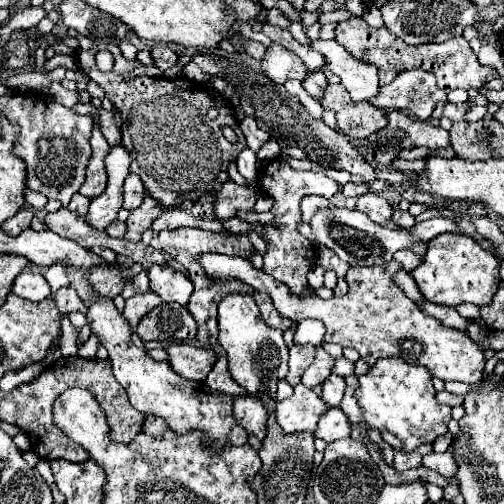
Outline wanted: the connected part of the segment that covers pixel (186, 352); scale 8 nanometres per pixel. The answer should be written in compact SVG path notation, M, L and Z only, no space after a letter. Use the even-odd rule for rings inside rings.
M173 344L167 348L167 354L171 368L179 376L195 382L203 382L217 362L217 354L211 348L199 348L189 344Z

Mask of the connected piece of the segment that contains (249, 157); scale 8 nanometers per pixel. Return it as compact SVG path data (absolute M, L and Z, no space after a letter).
M245 148L245 150L241 152L241 156L237 156L237 168L239 168L241 176L243 176L247 182L255 180L255 152L249 150L249 148Z

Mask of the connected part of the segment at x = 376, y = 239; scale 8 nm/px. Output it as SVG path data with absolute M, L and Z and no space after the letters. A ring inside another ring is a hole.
M337 206L329 208L329 220L311 220L311 228L315 230L315 236L317 236L313 244L317 244L317 246L323 244L323 246L331 248L349 266L387 264L387 262L391 262L393 254L401 248L411 248L417 242L429 242L435 236L445 234L445 232L461 232L459 226L453 220L445 218L445 216L425 220L421 224L415 224L409 230L391 230L387 226L375 224L373 220L369 220L369 216L365 216L357 210L337 208Z

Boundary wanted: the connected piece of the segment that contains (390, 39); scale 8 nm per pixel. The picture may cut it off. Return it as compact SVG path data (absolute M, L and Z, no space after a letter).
M351 18L347 22L337 24L335 28L335 40L357 60L361 62L369 62L373 66L377 66L379 70L379 84L391 84L397 74L401 74L403 70L411 70L411 68L421 68L425 72L431 72L437 76L437 86L445 92L453 90L453 88L475 88L479 90L483 80L493 80L497 78L495 68L491 66L481 66L475 52L471 50L471 46L467 44L467 40L461 38L453 38L447 40L443 44L421 44L421 46L409 46L405 44L401 38L393 36L385 26L383 28L371 28L363 18Z

